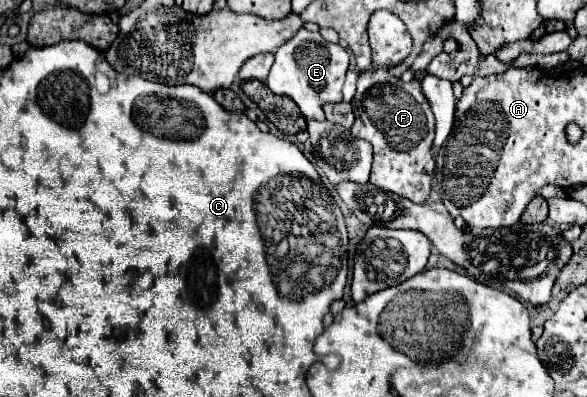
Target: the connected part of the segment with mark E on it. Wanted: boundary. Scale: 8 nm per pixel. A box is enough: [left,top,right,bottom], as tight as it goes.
[266,28,350,120]

